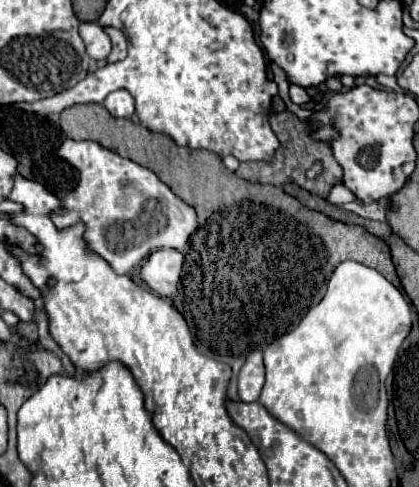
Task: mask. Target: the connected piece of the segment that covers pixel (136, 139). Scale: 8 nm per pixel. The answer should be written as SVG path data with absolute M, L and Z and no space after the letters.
M76 104L76 106L70 106L66 108L62 114L60 114L60 128L62 132L68 136L68 138L74 138L74 140L94 140L94 142L100 142L104 148L110 148L110 150L116 150L122 158L128 158L136 164L142 164L146 168L150 168L164 184L170 186L170 190L180 196L186 204L194 206L196 212L198 212L198 230L192 234L190 238L190 246L186 250L186 262L184 262L184 270L182 270L182 304L184 304L185 312L190 312L194 326L196 326L196 336L192 334L198 350L206 356L246 356L248 352L252 350L258 350L258 348L266 348L266 344L274 342L276 338L280 338L282 334L290 332L298 322L300 318L316 304L320 302L320 298L324 296L322 288L326 288L326 282L330 278L330 274L334 272L334 268L342 262L342 260L356 260L360 264L366 264L370 268L376 268L378 272L382 272L396 288L400 288L400 280L396 276L396 270L392 266L392 260L390 260L390 250L388 246L372 236L366 228L362 226L352 226L352 224L344 224L344 222L338 222L338 220L332 220L328 218L326 214L322 212L316 212L316 210L310 210L306 206L302 206L294 196L288 196L282 188L276 188L276 186L270 186L270 184L252 184L248 180L242 180L238 178L234 172L230 172L224 164L222 164L222 158L210 150L190 150L190 148L182 148L182 146L176 146L174 140L162 132L150 132L148 128L144 128L142 124L134 124L132 120L128 118L114 118L108 114L108 110L102 106L102 104Z

